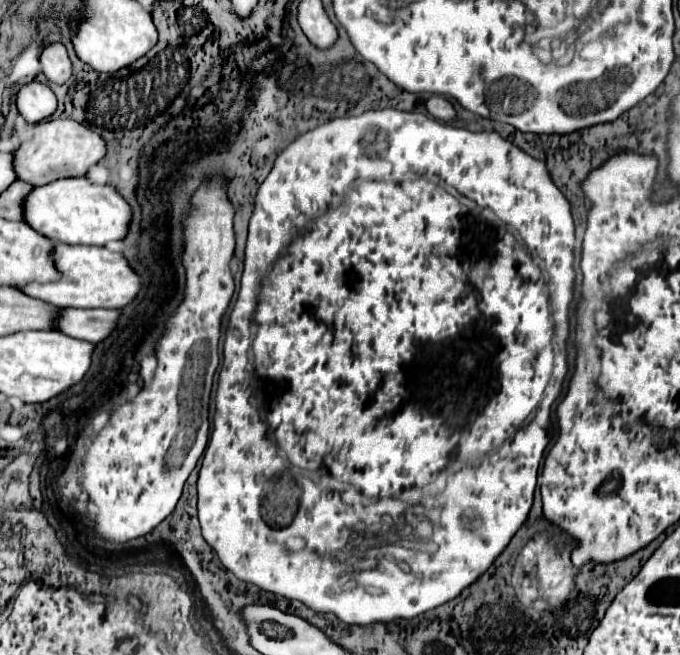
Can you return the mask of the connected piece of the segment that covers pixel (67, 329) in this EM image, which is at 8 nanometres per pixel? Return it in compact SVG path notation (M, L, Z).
M62 308L62 317L58 317L58 331L86 339L90 343L100 343L116 329L120 311L114 309Z

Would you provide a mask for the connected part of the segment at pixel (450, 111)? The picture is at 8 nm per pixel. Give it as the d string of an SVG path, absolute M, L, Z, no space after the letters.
M430 97L426 101L426 109L434 119L444 121L444 123L450 123L450 121L456 119L456 111L454 111L452 103L448 99L444 99L444 97Z

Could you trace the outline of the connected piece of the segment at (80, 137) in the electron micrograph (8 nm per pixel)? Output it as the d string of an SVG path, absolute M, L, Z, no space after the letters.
M52 119L36 125L34 137L14 151L14 165L18 169L18 179L38 187L56 179L82 177L104 155L106 141L102 141L102 137L86 123L78 123L74 119Z

